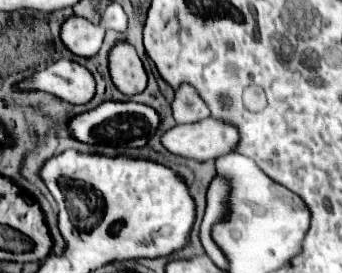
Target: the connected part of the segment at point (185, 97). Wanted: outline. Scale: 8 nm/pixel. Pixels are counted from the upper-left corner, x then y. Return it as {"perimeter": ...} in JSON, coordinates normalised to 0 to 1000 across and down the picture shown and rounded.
{"perimeter":[[[553,311],[518,326],[500,399],[518,451],[570,451],[611,429],[611,392],[588,370],[588,355],[576,355],[576,333]]]}

